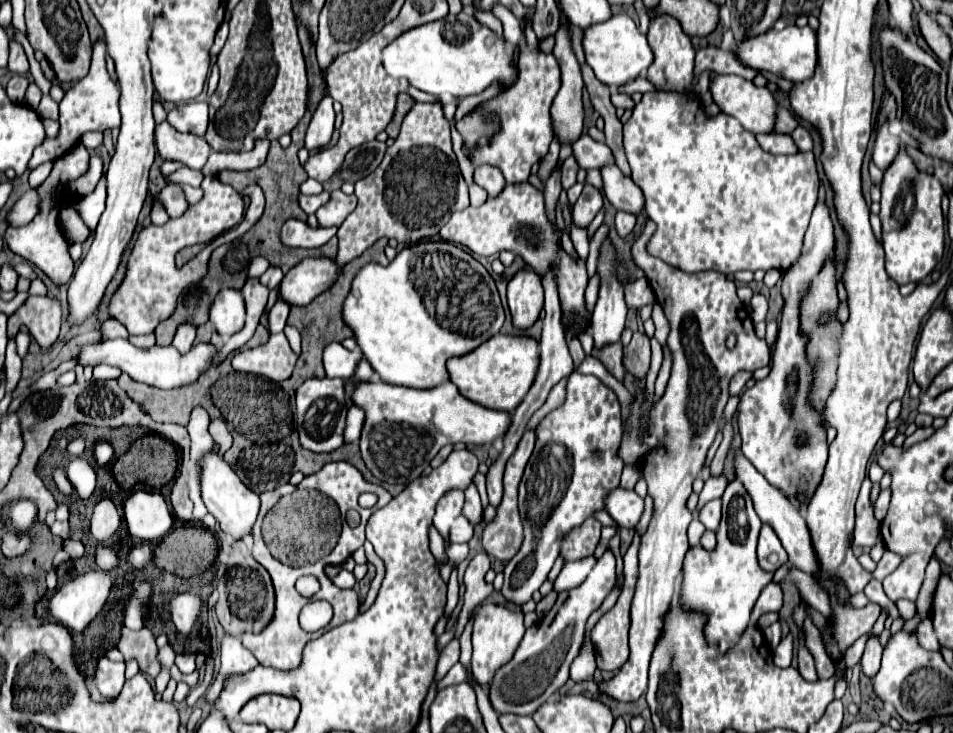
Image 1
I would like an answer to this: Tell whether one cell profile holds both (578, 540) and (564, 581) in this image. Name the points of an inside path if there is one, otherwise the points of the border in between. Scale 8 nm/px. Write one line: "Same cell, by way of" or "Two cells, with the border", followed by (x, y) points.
Two cells, with the border (565, 562), (593, 555)

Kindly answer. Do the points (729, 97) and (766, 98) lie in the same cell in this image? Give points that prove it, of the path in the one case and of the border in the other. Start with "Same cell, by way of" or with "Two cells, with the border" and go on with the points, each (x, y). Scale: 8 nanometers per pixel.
Same cell, by way of (748, 102)

